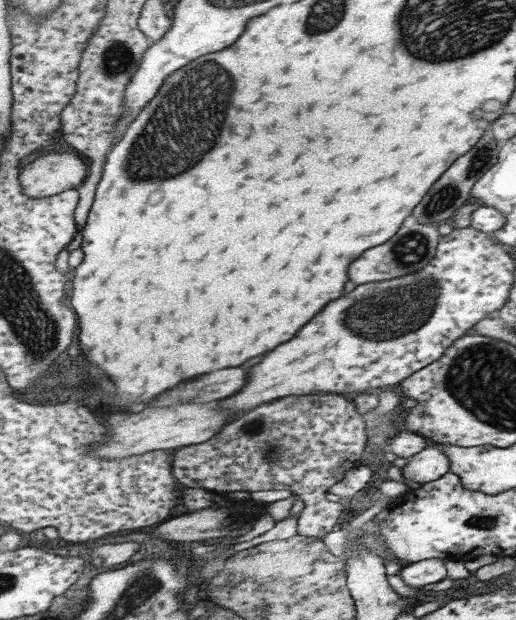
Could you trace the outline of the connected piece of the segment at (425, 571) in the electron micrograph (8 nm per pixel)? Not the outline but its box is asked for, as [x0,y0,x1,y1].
[398,558,448,588]

